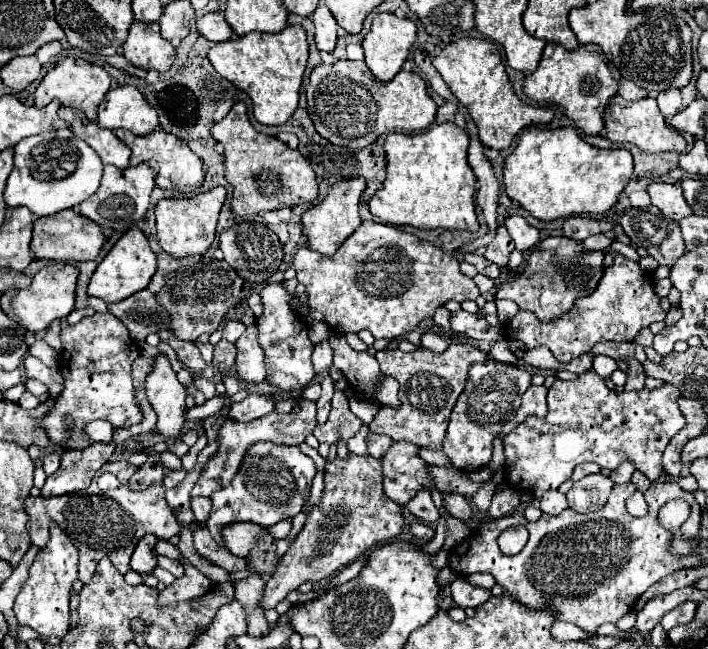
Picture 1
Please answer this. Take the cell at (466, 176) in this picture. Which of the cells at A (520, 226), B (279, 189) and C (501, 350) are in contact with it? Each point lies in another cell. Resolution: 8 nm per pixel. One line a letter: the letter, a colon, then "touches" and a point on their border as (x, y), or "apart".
A: apart
B: apart
C: apart

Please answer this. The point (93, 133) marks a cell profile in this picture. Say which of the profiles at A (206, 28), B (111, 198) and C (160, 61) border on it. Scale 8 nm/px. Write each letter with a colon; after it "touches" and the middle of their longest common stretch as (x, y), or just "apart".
A: apart
B: touches (117, 167)
C: apart

